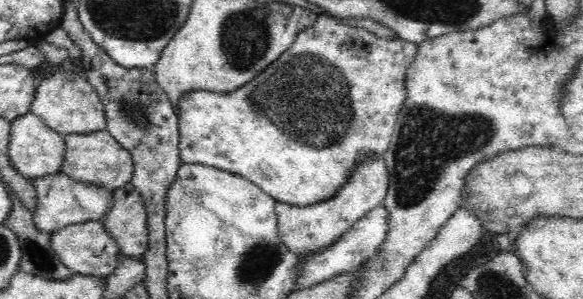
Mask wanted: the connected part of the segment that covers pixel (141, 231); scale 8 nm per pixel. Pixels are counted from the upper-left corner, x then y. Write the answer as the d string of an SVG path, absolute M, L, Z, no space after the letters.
M130 182L112 193L113 206L98 221L118 244L121 254L143 259L149 232L144 200Z

